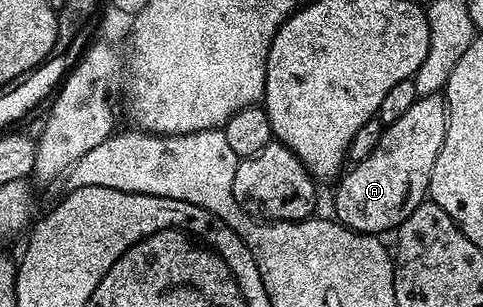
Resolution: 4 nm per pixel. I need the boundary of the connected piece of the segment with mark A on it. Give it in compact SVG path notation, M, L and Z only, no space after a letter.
M441 94L419 95L418 100L406 110L396 122L389 124L380 137L380 145L364 157L364 161L353 164L346 176L337 180L338 188L334 191L333 218L351 231L360 231L363 235L381 236L382 231L393 232L427 198L430 189L432 169L436 157L444 145L446 136L446 101Z

